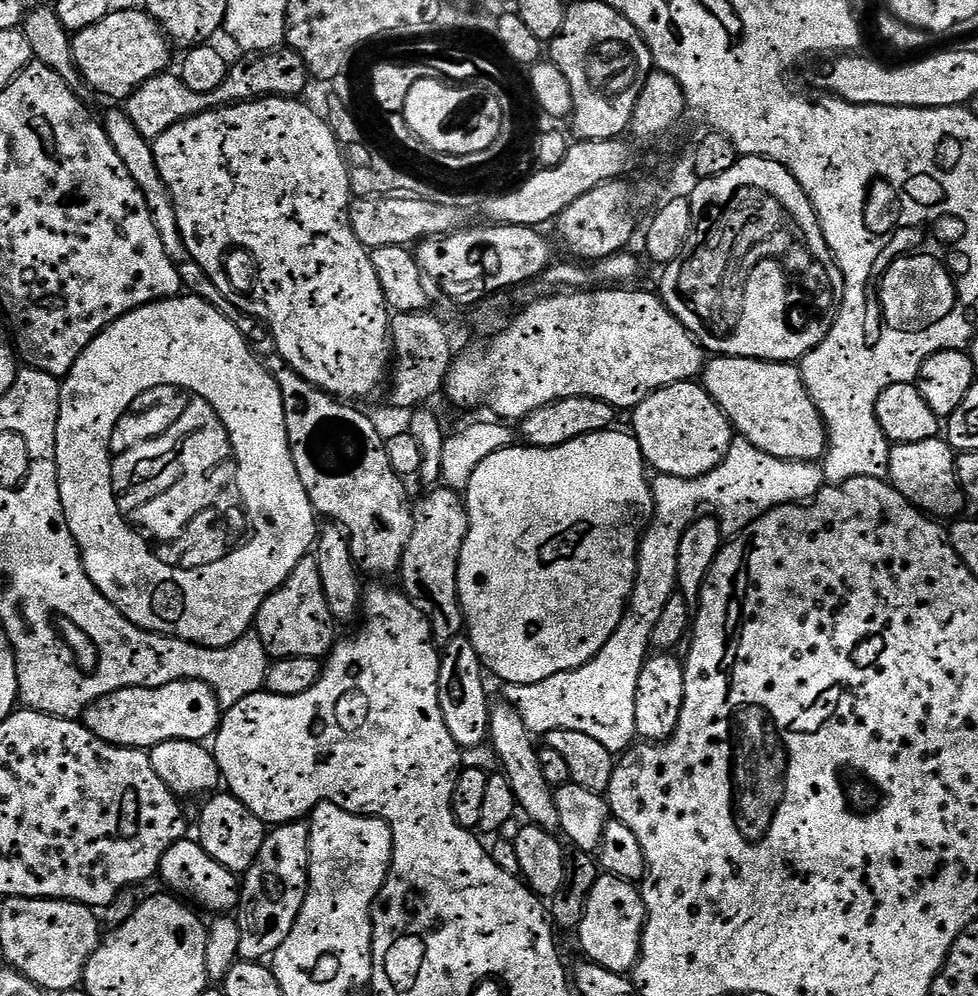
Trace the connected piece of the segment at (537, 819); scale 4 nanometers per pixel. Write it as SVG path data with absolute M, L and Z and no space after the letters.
M507 702L499 703L491 705L488 727L490 744L498 757L499 767L503 775L508 777L510 790L514 790L519 811L525 812L531 823L555 833L560 827L558 806L553 788L548 785L546 778L542 778L542 766L538 766L538 748L537 745L532 745L534 737L529 732L526 722L522 722L522 714L518 714L514 705Z

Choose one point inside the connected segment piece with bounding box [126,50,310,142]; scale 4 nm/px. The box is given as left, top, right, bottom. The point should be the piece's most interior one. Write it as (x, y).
(163, 101)

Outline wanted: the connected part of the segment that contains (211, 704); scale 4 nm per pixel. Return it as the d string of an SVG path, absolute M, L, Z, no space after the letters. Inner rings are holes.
M175 680L157 688L119 688L89 704L82 713L83 724L107 744L141 750L151 750L171 740L207 741L207 736L215 737L221 719L216 692L201 680Z

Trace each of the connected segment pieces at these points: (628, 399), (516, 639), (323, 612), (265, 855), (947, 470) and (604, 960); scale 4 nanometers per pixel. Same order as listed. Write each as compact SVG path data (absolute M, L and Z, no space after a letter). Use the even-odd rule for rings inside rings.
M604 286L601 292L593 290L560 290L555 294L544 294L541 300L533 302L529 308L524 308L520 313L515 313L514 319L503 330L491 337L489 344L472 344L465 352L455 353L452 365L448 371L446 381L446 393L456 404L472 406L474 408L489 408L493 417L504 422L519 422L525 416L529 416L534 410L538 410L547 404L553 404L562 398L574 398L575 396L589 396L598 398L602 402L612 405L617 410L635 409L636 405L646 399L650 393L657 392L659 388L665 388L671 384L677 384L683 380L695 381L703 373L706 363L705 349L701 348L696 340L688 332L688 324L684 320L674 318L663 300L655 291L652 292L627 292L624 286Z
M616 431L586 434L553 448L513 446L500 449L481 462L469 480L466 491L468 533L462 546L458 570L460 605L464 611L466 635L479 654L480 663L491 675L493 672L498 679L504 680L505 685L542 682L554 674L569 672L590 662L600 653L602 646L610 642L628 609L628 599L636 581L636 554L640 550L640 538L652 519L652 485L649 469L635 436L627 431Z
M309 554L294 566L290 578L276 592L271 592L262 602L256 615L255 635L260 637L269 657L277 660L294 658L324 658L334 647L332 636L334 621L326 606L326 598L322 594L322 578L318 574L318 562L315 555Z
M304 820L275 825L265 835L258 858L243 873L240 884L238 957L253 962L267 961L286 942L308 893L310 862L309 825Z
M937 438L926 442L906 442L892 444L888 459L888 480L913 506L933 517L955 517L962 508L960 480L956 477L956 457L947 439Z
M601 874L590 890L586 914L578 929L580 948L593 964L611 972L631 973L640 957L640 939L644 933L644 898L641 889L631 880Z

